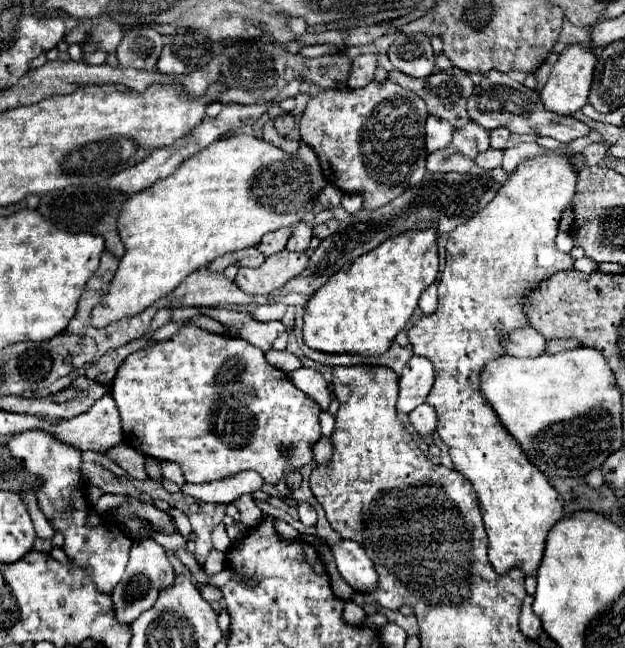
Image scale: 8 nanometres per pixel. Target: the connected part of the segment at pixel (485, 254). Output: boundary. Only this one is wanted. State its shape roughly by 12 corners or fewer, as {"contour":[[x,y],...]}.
{"contour":[[564,152],[522,160],[452,230],[438,308],[436,432],[478,496],[500,576],[536,576],[564,500],[478,390],[520,296],[572,268]]}

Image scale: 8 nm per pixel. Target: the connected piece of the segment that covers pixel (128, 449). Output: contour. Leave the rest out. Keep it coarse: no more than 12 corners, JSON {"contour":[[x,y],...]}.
{"contour":[[124,442],[106,454],[134,480],[150,480],[144,456]]}

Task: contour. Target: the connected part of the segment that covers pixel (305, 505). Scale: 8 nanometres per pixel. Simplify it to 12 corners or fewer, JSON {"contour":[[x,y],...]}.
{"contour":[[298,502],[298,518],[306,526],[316,524],[310,502]]}

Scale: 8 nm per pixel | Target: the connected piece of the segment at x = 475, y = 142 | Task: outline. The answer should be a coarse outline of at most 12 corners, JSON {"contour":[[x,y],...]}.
{"contour":[[474,122],[454,130],[448,148],[430,152],[430,172],[468,172],[490,136]]}

